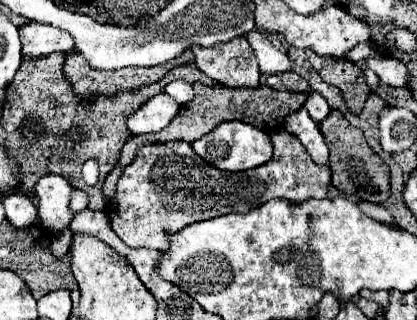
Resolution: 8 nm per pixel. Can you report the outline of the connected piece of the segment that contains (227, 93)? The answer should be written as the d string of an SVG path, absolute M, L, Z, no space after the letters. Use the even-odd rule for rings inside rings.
M193 84L193 90L195 90L195 98L179 108L177 116L169 122L167 128L153 132L153 134L139 134L139 136L129 138L129 142L121 150L121 158L119 158L121 166L127 166L133 160L133 156L137 156L139 148L145 144L161 144L161 142L169 142L169 140L185 140L191 144L197 138L201 138L203 134L211 132L223 120L241 120L241 122L257 126L263 132L275 132L283 126L285 116L299 110L305 104L307 96L311 94L311 92L283 92L283 90L273 90L267 86L225 88L225 86Z

